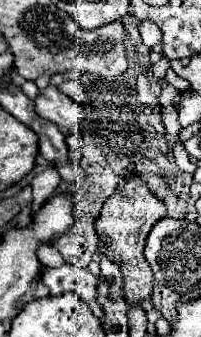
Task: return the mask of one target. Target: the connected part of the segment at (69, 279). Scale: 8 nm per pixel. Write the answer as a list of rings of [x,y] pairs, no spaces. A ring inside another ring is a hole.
[[[63,263],[61,267],[55,269],[45,269],[43,273],[43,283],[49,287],[49,293],[55,297],[65,291],[73,291],[79,295],[83,303],[89,305],[93,315],[99,319],[103,317],[103,309],[99,303],[95,303],[95,275],[83,267],[75,267],[69,263]]]

